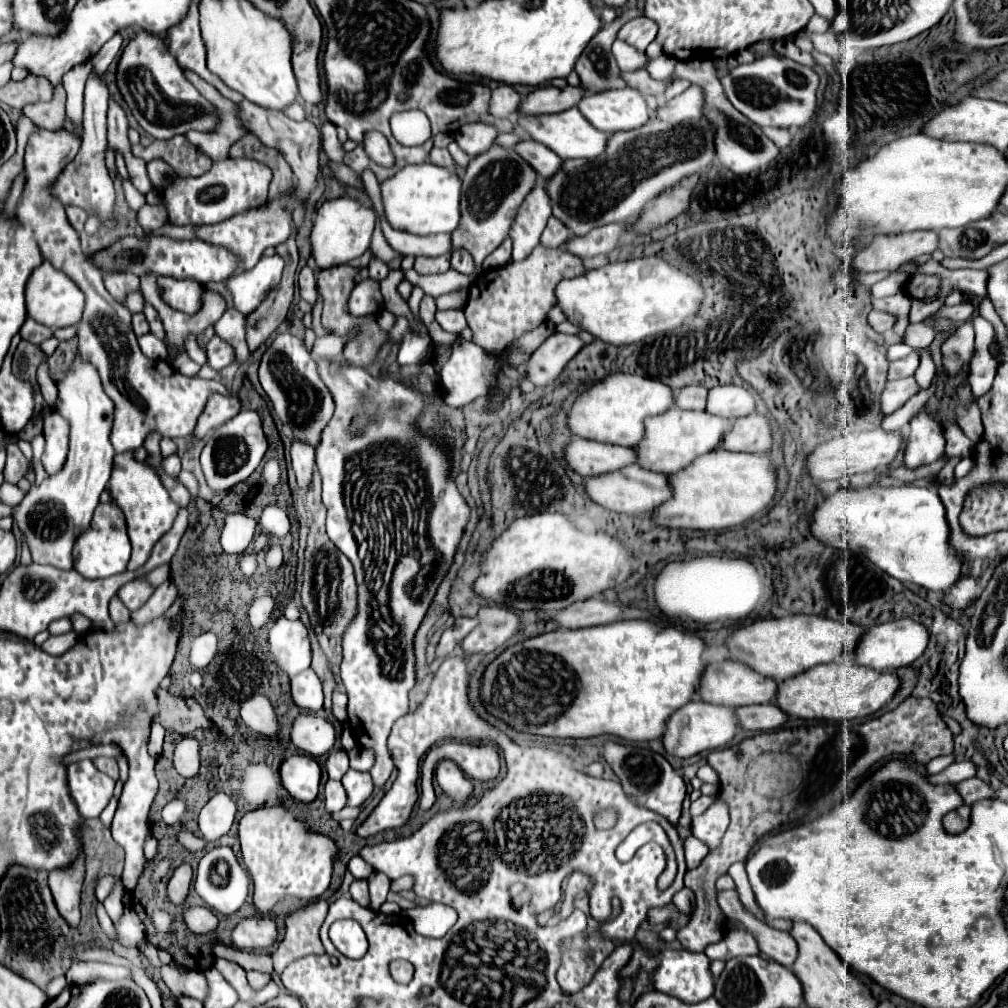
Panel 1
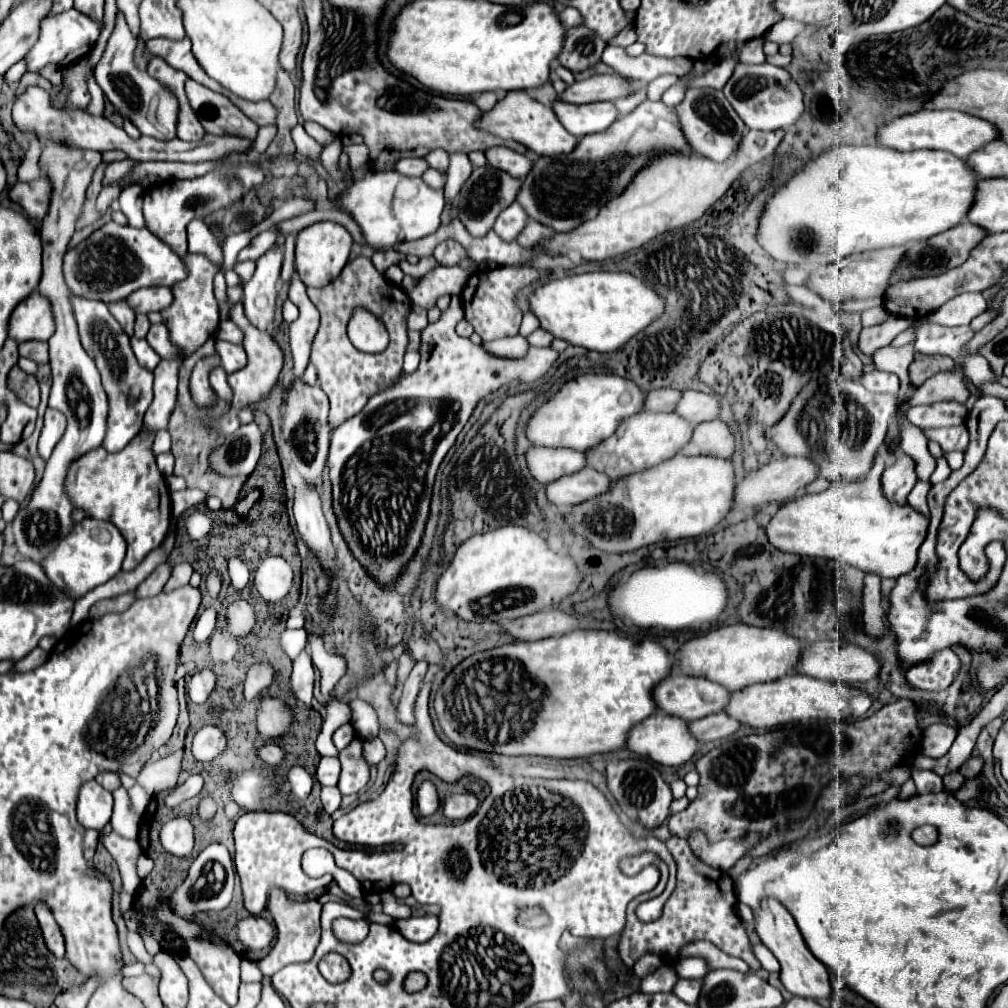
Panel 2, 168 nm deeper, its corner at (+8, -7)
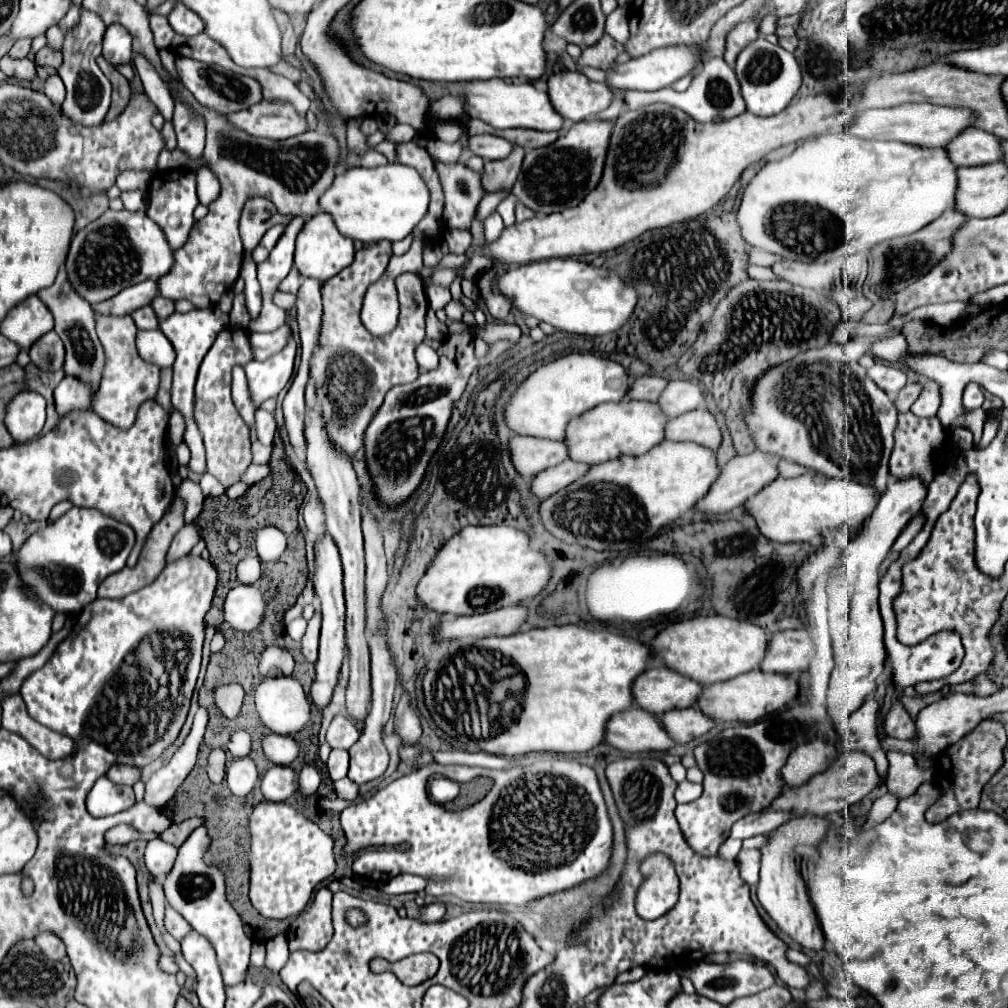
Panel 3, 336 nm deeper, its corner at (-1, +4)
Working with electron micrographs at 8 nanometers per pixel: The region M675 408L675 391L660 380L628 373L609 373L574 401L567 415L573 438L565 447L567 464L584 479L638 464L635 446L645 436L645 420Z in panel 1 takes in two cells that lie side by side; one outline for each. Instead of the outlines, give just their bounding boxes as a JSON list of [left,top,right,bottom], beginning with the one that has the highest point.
[[567,373,675,447],[565,437,638,479]]

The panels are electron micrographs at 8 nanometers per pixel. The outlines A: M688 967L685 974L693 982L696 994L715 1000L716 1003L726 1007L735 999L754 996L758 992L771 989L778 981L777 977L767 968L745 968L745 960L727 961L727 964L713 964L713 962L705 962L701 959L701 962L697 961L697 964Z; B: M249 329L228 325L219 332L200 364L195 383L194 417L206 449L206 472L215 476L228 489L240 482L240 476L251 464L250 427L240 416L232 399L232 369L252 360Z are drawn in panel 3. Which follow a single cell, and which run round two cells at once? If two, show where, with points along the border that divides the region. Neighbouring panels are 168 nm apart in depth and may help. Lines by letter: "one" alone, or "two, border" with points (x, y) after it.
A: one
B: one

